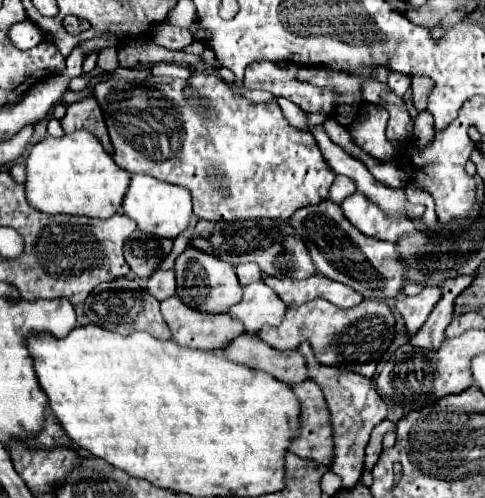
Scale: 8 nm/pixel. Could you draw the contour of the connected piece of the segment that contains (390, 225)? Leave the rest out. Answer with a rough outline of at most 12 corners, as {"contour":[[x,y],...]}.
{"contour":[[353,193],[339,203],[343,215],[363,235],[397,243],[411,235],[407,217],[387,217]]}

